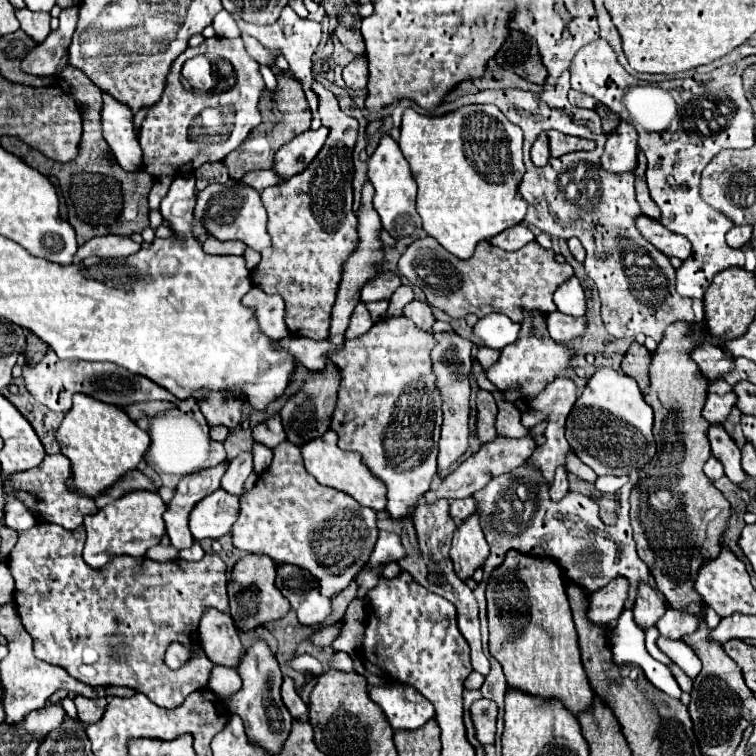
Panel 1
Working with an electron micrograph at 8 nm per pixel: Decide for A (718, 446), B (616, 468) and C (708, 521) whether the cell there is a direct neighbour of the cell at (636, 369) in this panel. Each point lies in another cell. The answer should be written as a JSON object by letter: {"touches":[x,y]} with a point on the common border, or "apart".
{"A":"apart","B":{"touches":[634,379]},"C":{"touches":[648,373]}}

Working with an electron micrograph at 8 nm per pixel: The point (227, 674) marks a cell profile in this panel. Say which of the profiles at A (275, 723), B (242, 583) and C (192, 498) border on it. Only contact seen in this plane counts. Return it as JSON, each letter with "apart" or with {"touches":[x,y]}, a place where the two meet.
{"A":{"touches":[240,683]},"B":"apart","C":"apart"}

